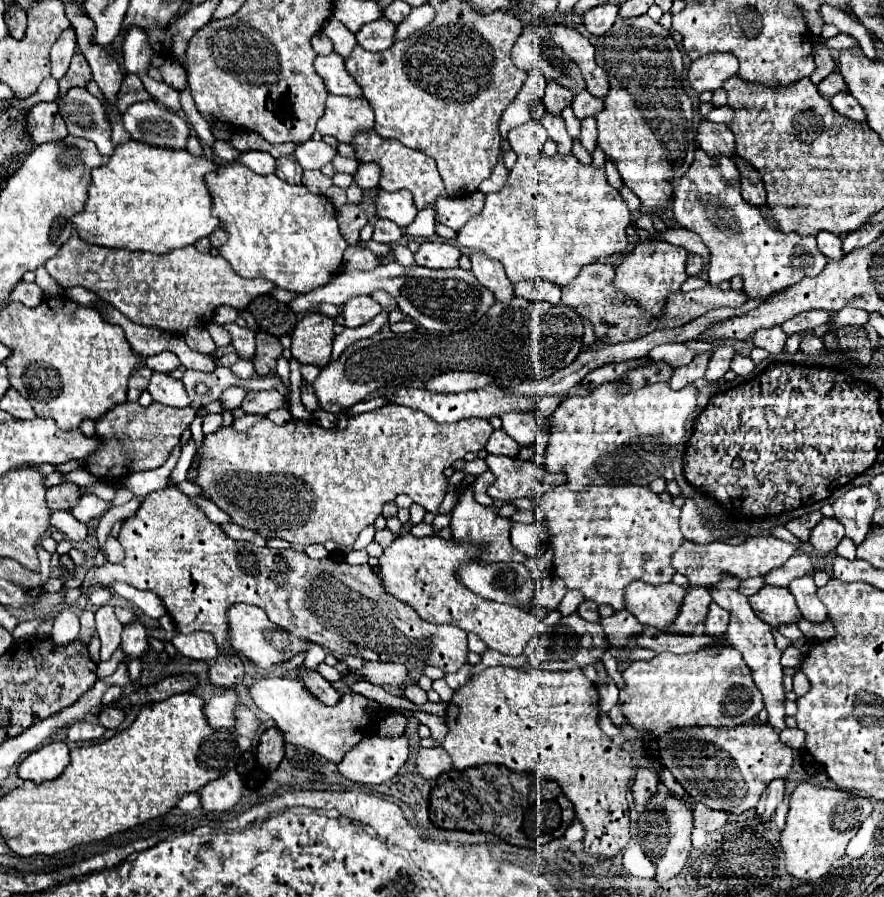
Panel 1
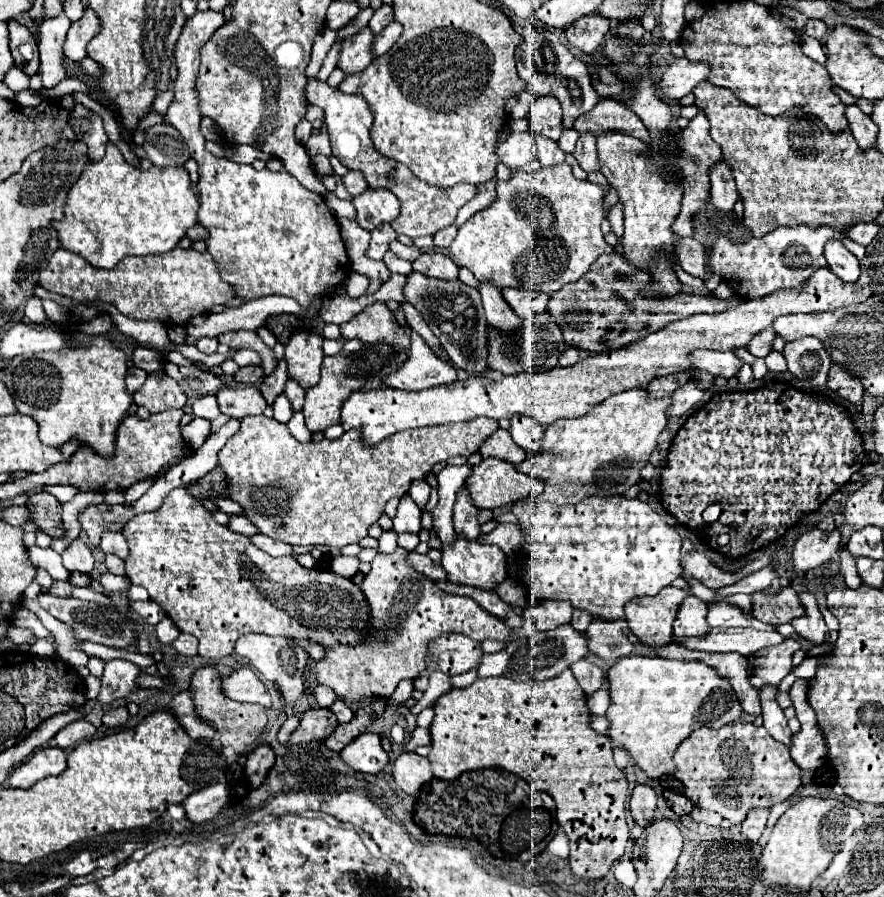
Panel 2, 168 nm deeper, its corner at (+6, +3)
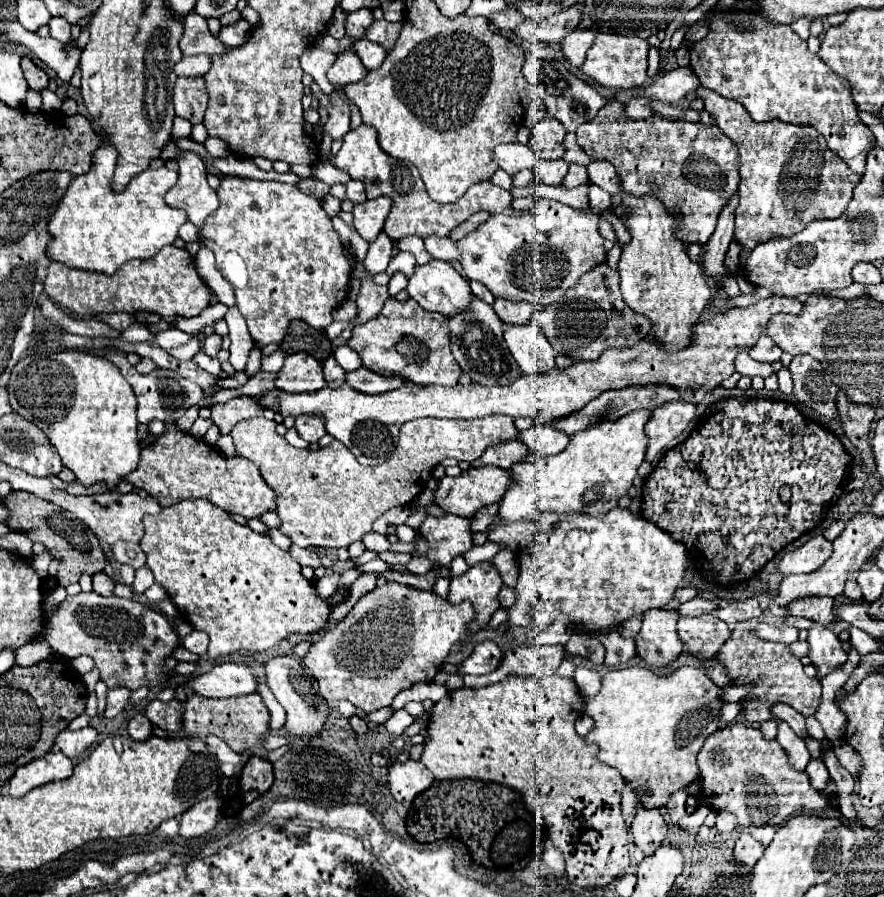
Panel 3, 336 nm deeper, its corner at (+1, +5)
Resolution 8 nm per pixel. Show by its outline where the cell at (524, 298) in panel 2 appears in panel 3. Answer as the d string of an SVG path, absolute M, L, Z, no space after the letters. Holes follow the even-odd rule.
M495 298L493 308L497 316L509 324L527 324L539 310L537 306L531 306L531 302L511 302L507 298Z

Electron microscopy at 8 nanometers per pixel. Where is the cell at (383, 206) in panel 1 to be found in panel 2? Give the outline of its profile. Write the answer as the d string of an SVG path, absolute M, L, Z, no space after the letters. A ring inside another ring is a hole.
M366 190L360 196L354 196L352 204L356 208L358 224L368 232L378 224L394 220L400 208L398 198L390 190Z

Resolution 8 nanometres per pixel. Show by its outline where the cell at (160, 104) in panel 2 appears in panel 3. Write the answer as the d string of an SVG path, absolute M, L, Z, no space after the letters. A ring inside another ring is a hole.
M175 116L175 120L173 120L173 138L187 138L191 134L191 124L183 118L179 118L179 116Z

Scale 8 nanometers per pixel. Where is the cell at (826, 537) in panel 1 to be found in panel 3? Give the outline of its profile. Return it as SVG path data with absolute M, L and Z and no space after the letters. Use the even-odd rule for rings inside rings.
M815 534L809 542L805 542L801 548L785 554L781 558L779 570L783 574L805 574L817 570L829 556L831 556L831 540L827 540L823 534Z

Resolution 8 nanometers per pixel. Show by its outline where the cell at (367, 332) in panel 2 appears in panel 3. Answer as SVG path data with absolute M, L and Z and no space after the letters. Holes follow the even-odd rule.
M387 298L383 310L375 318L353 328L353 336L347 344L359 352L363 366L387 376L397 374L419 386L455 386L461 376L461 368L449 350L447 318L443 314L423 310L411 298L407 302Z

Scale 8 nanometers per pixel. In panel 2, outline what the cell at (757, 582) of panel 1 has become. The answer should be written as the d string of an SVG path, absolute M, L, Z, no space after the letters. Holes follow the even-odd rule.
M666 586L658 596L650 600L634 600L626 604L624 618L642 644L650 648L672 644L674 612L678 612L678 606L686 596L688 594L684 590Z

